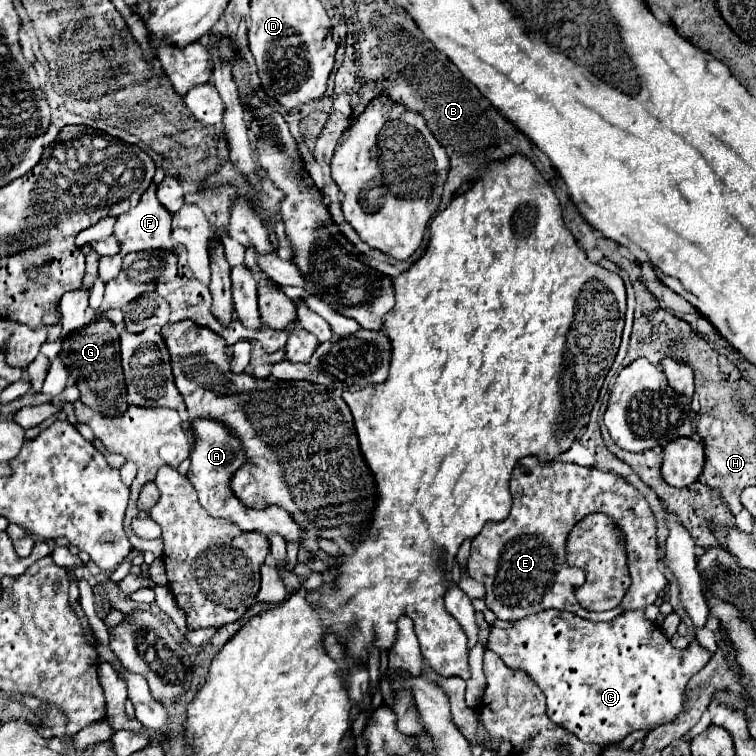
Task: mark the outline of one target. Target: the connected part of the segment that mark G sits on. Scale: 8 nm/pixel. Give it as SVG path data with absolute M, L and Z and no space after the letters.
M96 317L78 333L72 333L64 339L64 351L58 359L68 367L68 373L76 379L80 391L80 401L88 407L102 411L106 417L120 417L128 409L126 401L126 383L120 365L120 341L116 327L104 317Z

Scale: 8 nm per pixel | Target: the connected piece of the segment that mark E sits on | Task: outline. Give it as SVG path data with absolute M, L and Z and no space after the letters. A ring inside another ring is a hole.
M524 457L512 471L510 493L510 515L504 521L488 521L480 535L474 537L468 557L468 575L486 587L486 607L492 609L500 621L516 621L550 607L572 611L592 621L610 621L622 611L644 609L654 603L658 593L666 587L668 581L658 569L654 515L642 495L622 477L576 463L540 463L538 457ZM590 513L612 517L624 533L632 579L622 603L604 613L590 613L578 605L572 588L583 585L586 577L582 569L568 565L565 558L568 529Z

